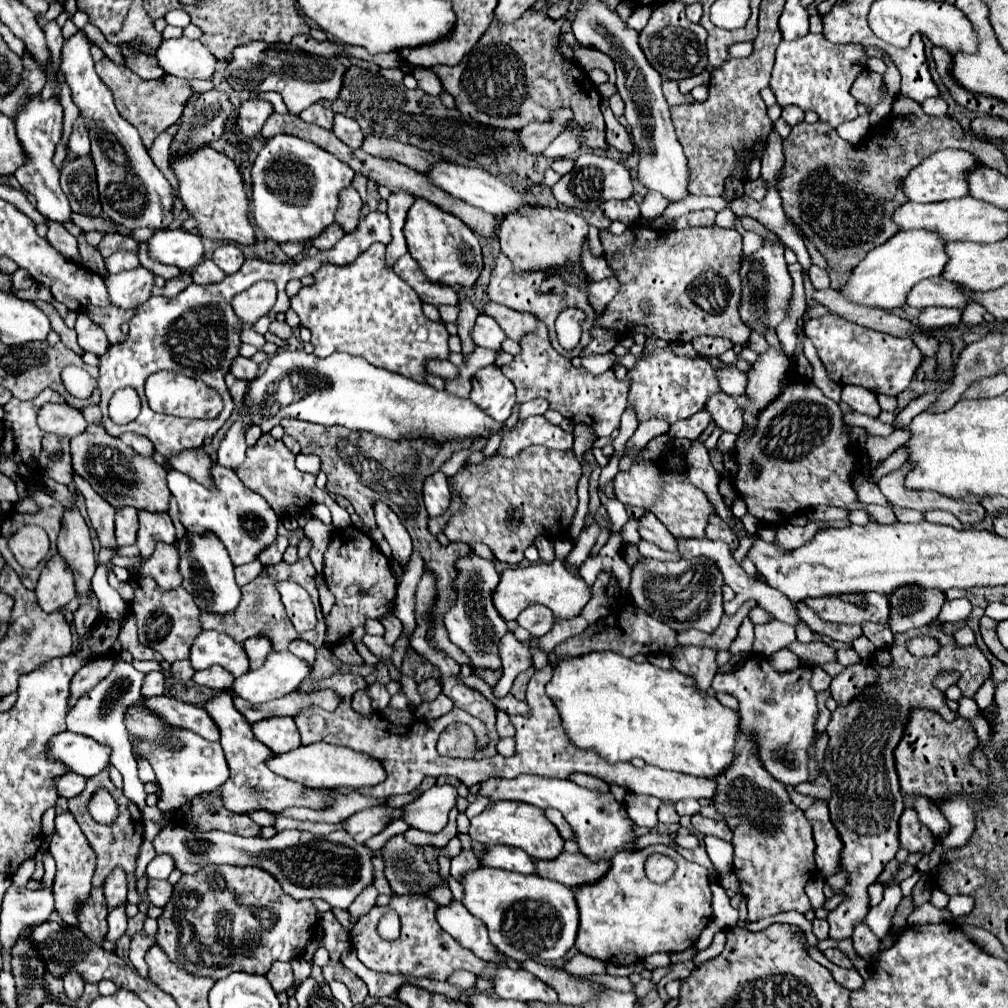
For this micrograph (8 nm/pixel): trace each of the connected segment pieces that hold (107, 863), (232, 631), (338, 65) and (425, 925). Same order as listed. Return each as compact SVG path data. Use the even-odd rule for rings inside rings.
M102 770L98 776L94 778L88 778L86 782L86 788L82 794L78 794L76 798L68 800L68 806L70 806L70 812L74 814L80 830L84 832L88 844L92 846L94 854L96 854L96 870L94 870L94 878L92 878L92 886L102 886L106 876L114 870L114 868L122 868L128 876L128 902L130 904L140 904L142 898L136 890L136 856L138 856L138 850L140 850L140 844L142 844L142 832L144 832L144 826L142 826L142 814L140 810L128 802L128 798L124 798L122 790L118 790L118 806L120 806L120 814L116 818L116 822L112 826L100 826L98 822L92 822L92 816L88 814L88 798L92 798L92 790L96 790L96 786L114 786L112 780L108 778L108 770Z
M304 558L304 560L298 560L294 564L286 564L286 562L280 562L276 566L264 566L262 572L256 576L256 580L252 580L250 584L246 584L242 588L242 600L240 600L240 606L232 612L232 614L208 614L208 612L202 612L202 628L204 630L216 630L216 632L222 632L222 634L228 634L232 636L236 642L246 642L248 638L252 636L268 636L274 650L288 650L288 644L296 638L300 640L306 640L314 646L324 646L324 636L326 636L326 626L324 626L324 616L322 612L318 610L318 590L316 590L316 570L310 562L310 558ZM280 580L292 580L292 582L298 582L300 586L304 586L314 604L316 604L316 616L318 616L318 624L314 630L308 630L308 632L302 632L298 634L290 622L290 618L286 616L286 610L284 610L284 604L280 602L280 594L276 590L276 584Z
M250 42L238 46L234 50L234 60L226 66L226 80L238 92L278 92L290 114L300 114L304 108L322 102L322 100L338 100L346 66L334 58L322 58L314 54L306 54L302 50L292 48L290 44L266 44L266 42Z
M392 896L390 904L386 906L374 906L366 916L362 916L350 936L352 936L352 948L358 954L358 960L376 972L388 972L388 974L408 974L416 978L428 978L446 982L446 978L456 970L466 970L472 974L482 974L486 968L486 962L474 956L468 948L460 946L448 932L440 930L440 924L436 922L436 906L438 902L428 896ZM394 908L400 914L402 920L402 934L394 942L386 942L378 936L376 926L384 912Z

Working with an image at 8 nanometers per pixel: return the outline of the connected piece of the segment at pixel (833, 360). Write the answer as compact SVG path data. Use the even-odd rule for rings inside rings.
M826 314L816 320L804 322L804 334L816 346L818 358L824 364L828 378L840 386L862 386L872 394L898 396L906 390L922 362L922 352L910 338L896 338L892 334L856 326L836 314Z

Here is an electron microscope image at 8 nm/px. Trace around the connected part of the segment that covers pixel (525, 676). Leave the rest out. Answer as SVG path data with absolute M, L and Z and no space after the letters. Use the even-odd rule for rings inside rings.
M528 668L528 670L524 670L522 674L516 676L516 680L514 680L514 696L518 700L526 700L526 684L532 678L532 674L534 674L534 668Z

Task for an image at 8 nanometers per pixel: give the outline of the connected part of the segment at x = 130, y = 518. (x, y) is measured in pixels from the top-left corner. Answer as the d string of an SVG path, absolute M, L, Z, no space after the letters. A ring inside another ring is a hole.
M122 508L116 510L116 542L120 546L134 544L138 532L138 510Z

